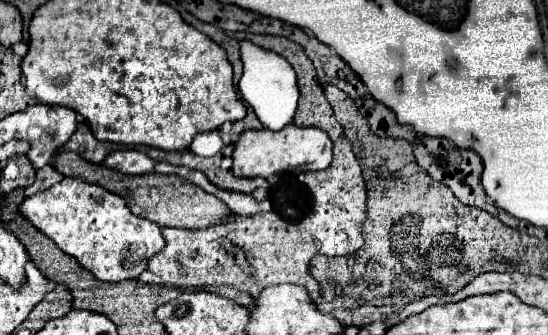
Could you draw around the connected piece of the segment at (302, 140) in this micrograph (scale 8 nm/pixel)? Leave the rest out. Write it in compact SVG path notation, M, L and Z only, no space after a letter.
M287 125L281 131L273 133L267 129L261 131L245 131L239 141L235 143L233 151L233 175L237 177L263 177L269 179L273 175L281 175L289 169L309 165L311 171L321 171L331 165L333 157L333 143L329 135L317 127L297 127L297 125Z

